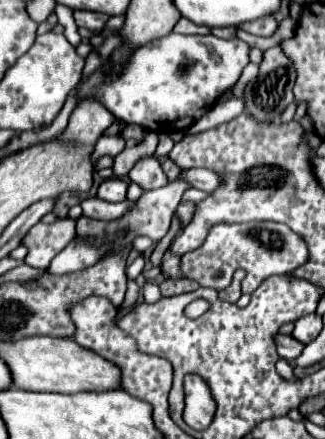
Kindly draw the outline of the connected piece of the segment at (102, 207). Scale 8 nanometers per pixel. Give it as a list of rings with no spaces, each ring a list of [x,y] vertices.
[[[89,197],[89,199],[83,199],[83,201],[81,201],[81,207],[83,207],[83,215],[85,215],[85,217],[111,221],[111,219],[121,217],[121,215],[131,207],[131,203],[133,203],[133,201],[107,203],[107,201],[99,199],[99,197]]]

